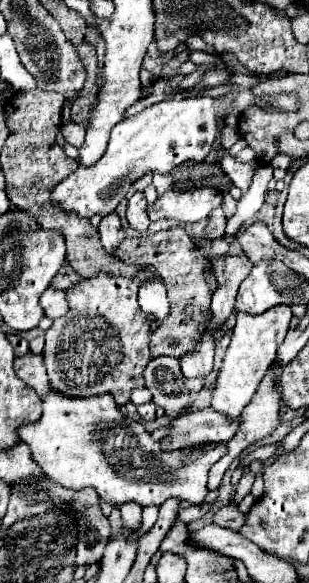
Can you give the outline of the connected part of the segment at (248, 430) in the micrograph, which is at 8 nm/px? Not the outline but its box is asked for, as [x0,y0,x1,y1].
[208,360,282,490]

